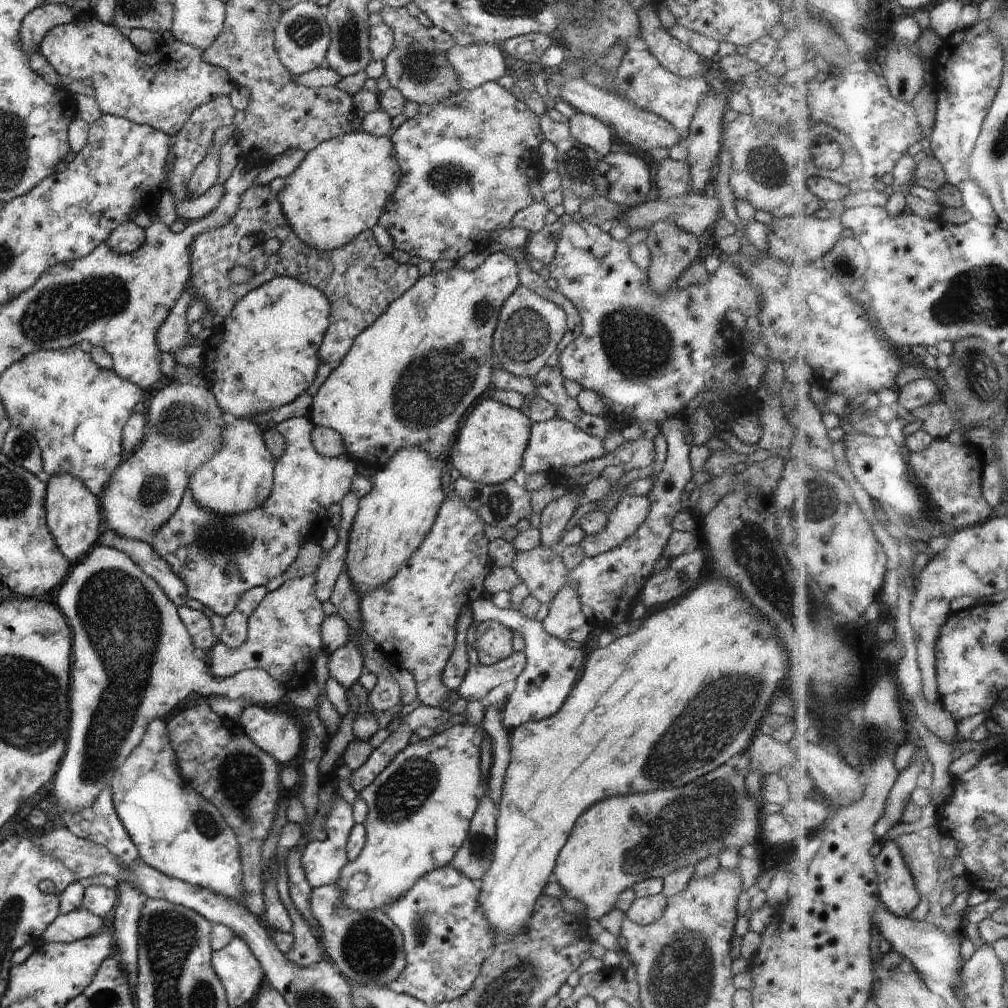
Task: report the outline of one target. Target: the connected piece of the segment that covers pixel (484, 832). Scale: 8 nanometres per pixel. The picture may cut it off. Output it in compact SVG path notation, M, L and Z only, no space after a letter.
M487 794L474 813L464 844L451 860L451 866L477 884L493 861L497 838L497 806Z

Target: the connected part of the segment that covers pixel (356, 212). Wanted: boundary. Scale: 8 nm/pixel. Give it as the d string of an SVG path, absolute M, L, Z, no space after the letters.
M362 130L331 138L307 152L301 165L285 177L286 186L277 194L282 212L296 236L312 248L331 251L348 244L361 232L372 230L399 184L401 176L395 154L389 138Z

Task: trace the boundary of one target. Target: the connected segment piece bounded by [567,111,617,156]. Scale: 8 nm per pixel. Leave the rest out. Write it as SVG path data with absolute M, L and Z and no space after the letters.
M577 111L567 120L570 134L578 141L592 148L602 156L610 152L610 146L617 141L610 127L594 116Z

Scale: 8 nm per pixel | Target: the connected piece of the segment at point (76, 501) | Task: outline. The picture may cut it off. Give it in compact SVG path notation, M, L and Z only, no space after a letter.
M66 471L54 473L46 482L45 496L46 520L49 531L56 541L58 550L74 565L102 537L103 523L100 498L94 496L82 479Z

